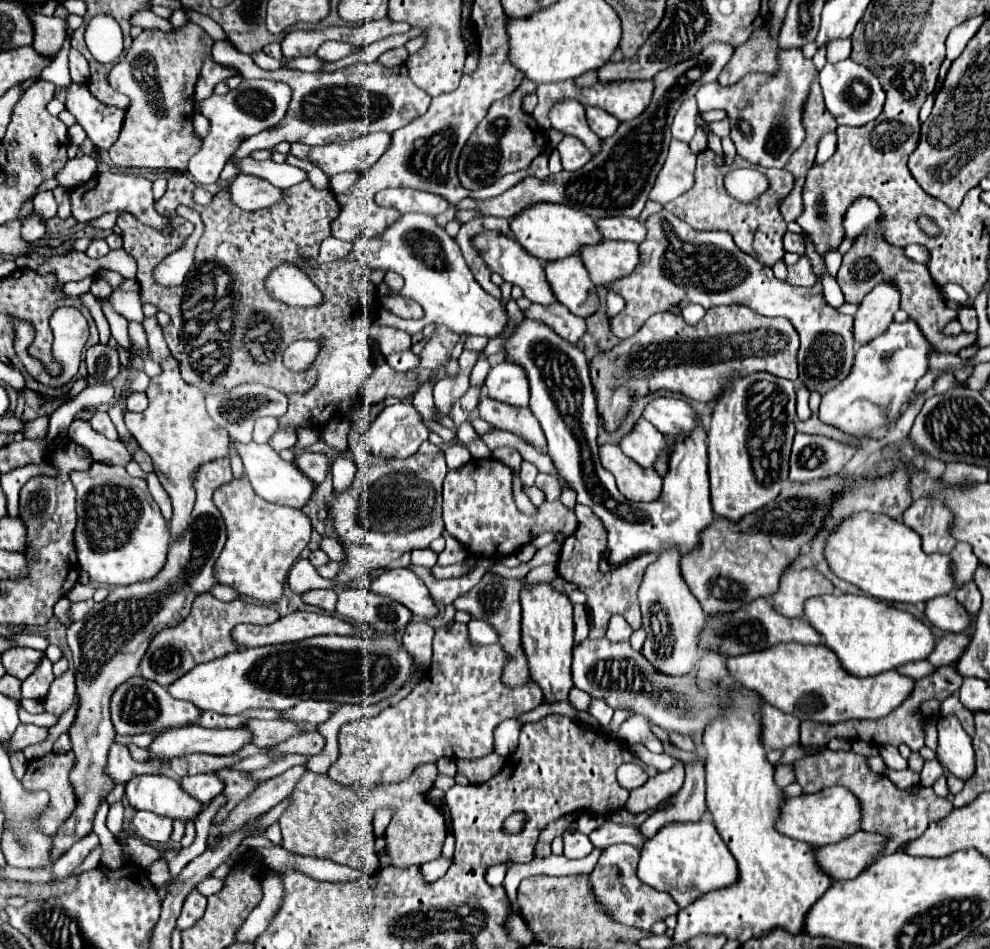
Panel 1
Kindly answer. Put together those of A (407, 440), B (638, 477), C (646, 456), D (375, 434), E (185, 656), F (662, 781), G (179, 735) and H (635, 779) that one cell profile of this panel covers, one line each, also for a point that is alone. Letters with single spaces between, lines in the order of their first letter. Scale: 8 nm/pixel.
A D
B
C
E
F
G
H

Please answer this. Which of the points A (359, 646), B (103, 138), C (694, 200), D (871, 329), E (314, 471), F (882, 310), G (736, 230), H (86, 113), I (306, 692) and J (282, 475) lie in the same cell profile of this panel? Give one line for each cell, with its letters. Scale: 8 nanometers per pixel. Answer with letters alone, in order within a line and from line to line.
A I
B H
C G
D F
E
J

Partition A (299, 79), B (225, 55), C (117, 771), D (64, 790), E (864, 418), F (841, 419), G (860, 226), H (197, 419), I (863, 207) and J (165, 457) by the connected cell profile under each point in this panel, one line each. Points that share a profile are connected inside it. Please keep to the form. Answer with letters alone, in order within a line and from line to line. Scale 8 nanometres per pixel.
A B
C
D
E F
G I
H J

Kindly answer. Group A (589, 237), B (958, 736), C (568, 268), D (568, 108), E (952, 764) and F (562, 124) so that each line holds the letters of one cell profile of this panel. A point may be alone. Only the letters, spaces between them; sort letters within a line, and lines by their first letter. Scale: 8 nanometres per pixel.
A
B E
C
D F

